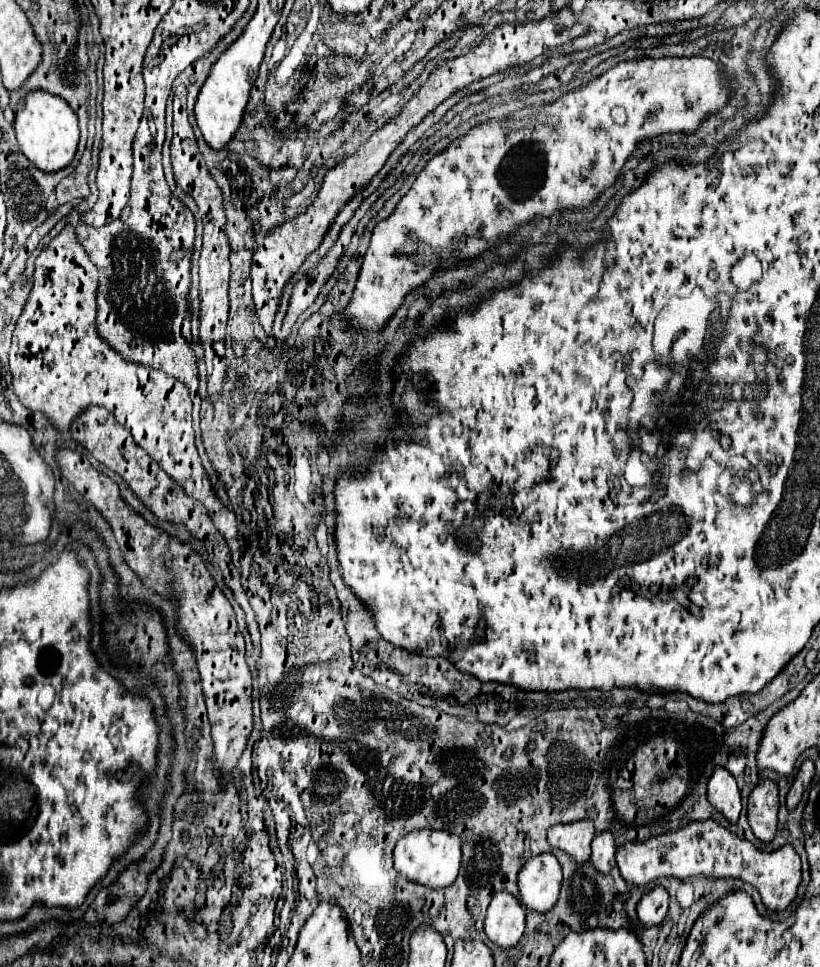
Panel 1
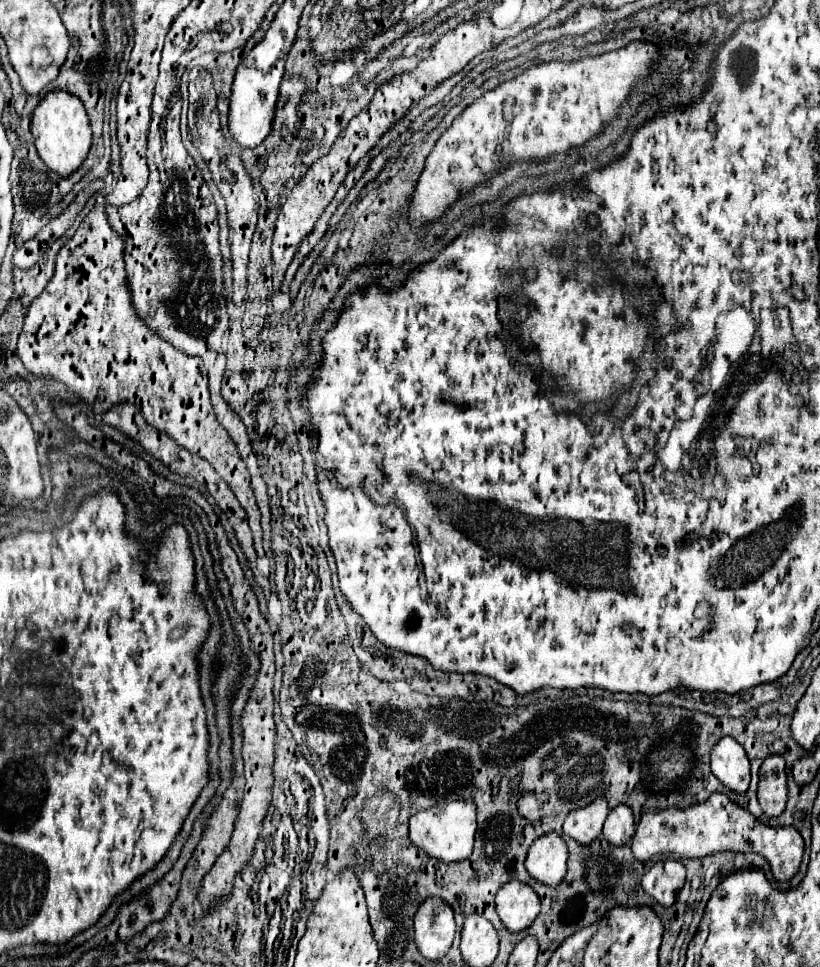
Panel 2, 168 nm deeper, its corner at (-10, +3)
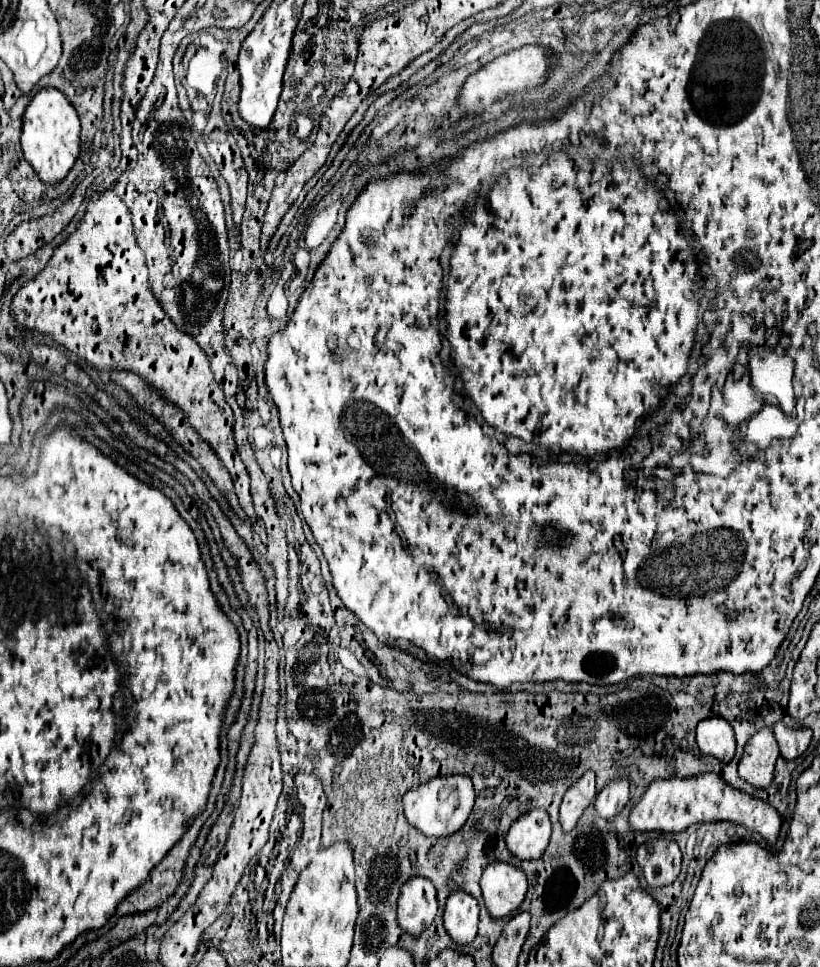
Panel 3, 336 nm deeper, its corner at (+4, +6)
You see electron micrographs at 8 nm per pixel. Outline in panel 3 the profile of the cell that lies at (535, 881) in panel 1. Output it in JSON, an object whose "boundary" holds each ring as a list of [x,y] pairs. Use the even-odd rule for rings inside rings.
{"boundary":[[[532,809],[522,815],[508,831],[506,845],[508,851],[524,861],[542,857],[546,845],[550,843],[550,819],[542,809]]]}

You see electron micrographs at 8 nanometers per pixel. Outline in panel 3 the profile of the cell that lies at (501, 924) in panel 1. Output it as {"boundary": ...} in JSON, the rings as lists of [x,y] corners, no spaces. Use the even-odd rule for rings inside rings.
{"boundary":[[[490,863],[480,881],[488,913],[496,919],[508,917],[522,905],[526,885],[524,871],[508,863]]]}

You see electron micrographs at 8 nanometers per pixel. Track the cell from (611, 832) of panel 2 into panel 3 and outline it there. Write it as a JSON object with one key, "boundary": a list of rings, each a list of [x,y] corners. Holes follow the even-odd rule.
{"boundary":[[[628,779],[610,781],[594,799],[596,815],[600,815],[604,819],[612,819],[626,807],[628,799],[630,799],[630,783],[628,783]]]}

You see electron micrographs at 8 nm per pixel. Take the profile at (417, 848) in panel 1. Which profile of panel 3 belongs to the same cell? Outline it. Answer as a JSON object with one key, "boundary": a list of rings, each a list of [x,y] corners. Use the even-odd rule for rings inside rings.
{"boundary":[[[452,775],[452,777],[436,777],[428,783],[422,783],[410,789],[404,795],[404,817],[410,825],[414,825],[426,837],[450,837],[466,823],[472,807],[474,807],[474,787],[468,777]]]}

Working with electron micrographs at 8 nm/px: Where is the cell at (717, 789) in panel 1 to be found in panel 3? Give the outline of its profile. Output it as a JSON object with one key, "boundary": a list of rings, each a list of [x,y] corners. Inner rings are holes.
{"boundary":[[[722,717],[702,719],[698,723],[696,741],[702,755],[714,757],[722,763],[730,763],[734,759],[734,751],[736,751],[734,731]]]}

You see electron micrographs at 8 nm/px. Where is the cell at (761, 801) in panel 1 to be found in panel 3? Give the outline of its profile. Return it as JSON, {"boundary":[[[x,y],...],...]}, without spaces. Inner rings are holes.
{"boundary":[[[760,729],[750,737],[750,741],[744,747],[744,755],[738,765],[740,777],[758,789],[770,787],[778,755],[778,743],[772,735],[772,729]]]}

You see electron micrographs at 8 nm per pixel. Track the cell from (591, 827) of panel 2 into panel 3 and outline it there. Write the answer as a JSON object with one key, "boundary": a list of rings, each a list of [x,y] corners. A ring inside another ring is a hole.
{"boundary":[[[588,771],[588,773],[584,773],[584,777],[580,781],[576,781],[564,793],[564,799],[562,799],[562,805],[560,805],[560,825],[566,833],[576,827],[578,819],[590,807],[594,797],[596,797],[594,771]]]}

